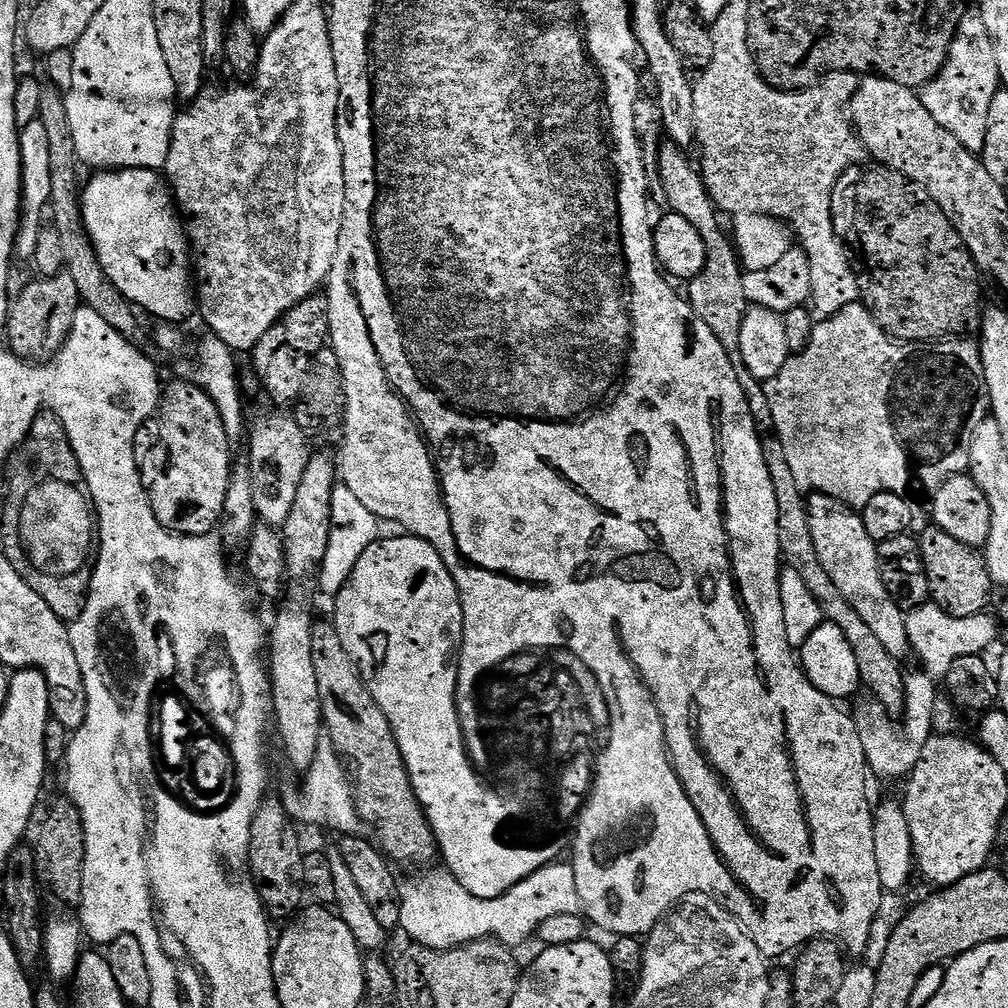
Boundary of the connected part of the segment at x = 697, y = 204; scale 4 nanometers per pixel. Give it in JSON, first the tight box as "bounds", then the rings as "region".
{"bounds":[656,142,906,713],"region":[[[664,142],[664,145],[660,148],[660,153],[656,156],[656,168],[660,171],[660,188],[664,191],[665,198],[668,199],[667,207],[671,211],[677,212],[682,218],[686,218],[686,222],[690,222],[690,226],[694,226],[694,230],[698,230],[698,234],[706,246],[706,262],[699,274],[693,280],[687,281],[686,288],[688,288],[688,292],[686,291],[686,299],[692,305],[692,309],[698,314],[698,318],[702,318],[702,322],[706,322],[706,326],[710,326],[710,330],[714,330],[714,338],[718,338],[718,342],[722,342],[722,346],[738,374],[738,382],[746,394],[746,402],[756,420],[756,427],[759,428],[761,437],[763,437],[762,443],[766,466],[770,470],[770,478],[774,482],[774,494],[778,498],[778,538],[780,539],[780,551],[783,559],[786,561],[787,567],[798,570],[798,574],[802,574],[802,582],[806,582],[806,590],[810,590],[810,594],[814,594],[814,598],[820,603],[820,609],[824,611],[825,621],[838,626],[838,630],[842,630],[842,634],[846,634],[846,642],[850,642],[850,650],[854,650],[854,658],[858,661],[858,674],[860,675],[861,685],[865,689],[869,688],[872,691],[871,699],[883,706],[889,713],[903,713],[904,682],[906,678],[904,674],[900,674],[901,661],[897,657],[891,656],[886,650],[886,646],[882,646],[882,642],[878,642],[878,638],[870,631],[870,626],[866,626],[866,622],[862,622],[862,618],[858,618],[858,610],[854,610],[850,606],[850,602],[846,602],[846,598],[842,598],[842,594],[838,594],[838,586],[834,586],[834,582],[830,582],[826,570],[822,570],[822,562],[818,562],[818,554],[814,550],[814,540],[810,538],[808,506],[805,497],[802,495],[802,489],[794,482],[794,474],[790,470],[790,465],[786,463],[786,454],[782,454],[782,442],[773,434],[772,415],[770,414],[768,399],[764,393],[764,384],[759,380],[755,380],[750,374],[750,370],[746,370],[746,366],[742,362],[740,335],[742,334],[744,315],[748,313],[750,307],[750,301],[748,301],[748,296],[750,296],[749,289],[742,286],[742,278],[745,271],[739,256],[736,255],[735,243],[730,239],[729,233],[725,229],[724,232],[720,229],[722,216],[716,204],[708,197],[703,175],[697,170],[693,161],[692,164],[688,161],[687,156],[685,149],[679,148],[677,144],[671,142]]]}

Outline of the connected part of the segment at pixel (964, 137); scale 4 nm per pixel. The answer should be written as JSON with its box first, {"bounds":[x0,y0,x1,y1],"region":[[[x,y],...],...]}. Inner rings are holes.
{"bounds":[922,10,1002,154],"region":[[[979,10],[968,12],[960,20],[960,25],[956,28],[956,36],[951,37],[948,50],[948,60],[942,66],[939,76],[936,76],[925,84],[922,89],[922,99],[926,110],[934,114],[934,122],[938,126],[946,126],[966,150],[977,154],[983,153],[986,146],[986,126],[990,118],[990,102],[994,102],[996,93],[1001,91],[1002,85],[998,74],[998,58],[994,58],[994,42],[990,38],[990,30],[986,30],[986,22],[982,18]]]}

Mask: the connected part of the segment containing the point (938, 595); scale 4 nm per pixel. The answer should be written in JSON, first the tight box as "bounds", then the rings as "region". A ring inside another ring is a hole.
{"bounds":[918,526,994,618],"region":[[[928,526],[924,533],[919,533],[918,539],[928,579],[928,591],[935,604],[958,618],[981,615],[987,609],[984,607],[994,591],[983,555],[977,549],[958,542],[958,538],[950,538],[950,534],[935,526]]]}

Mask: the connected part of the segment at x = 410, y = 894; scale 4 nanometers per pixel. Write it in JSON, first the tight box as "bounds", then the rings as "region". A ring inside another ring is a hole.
{"bounds":[400,863,582,946],"region":[[[571,863],[547,864],[545,868],[540,868],[534,874],[530,874],[530,878],[526,878],[522,882],[518,882],[518,886],[514,886],[510,890],[506,890],[506,894],[502,894],[498,898],[490,898],[483,900],[474,894],[470,894],[470,890],[466,890],[466,886],[462,886],[454,879],[452,873],[447,870],[439,870],[440,872],[428,872],[432,870],[424,870],[421,876],[416,876],[413,880],[403,881],[400,884],[400,928],[468,928],[468,936],[472,938],[506,938],[507,943],[517,946],[523,940],[528,940],[539,933],[542,922],[546,922],[546,918],[554,918],[554,914],[574,914],[581,915],[582,909],[578,898],[577,883],[574,882],[574,870]]]}

